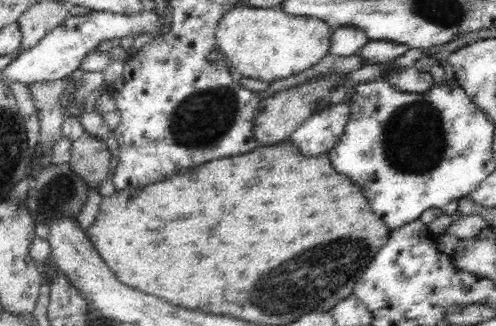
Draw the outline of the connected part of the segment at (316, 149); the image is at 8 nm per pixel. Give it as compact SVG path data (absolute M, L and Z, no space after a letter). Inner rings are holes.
M350 101L329 103L325 110L305 120L289 136L289 142L305 156L325 155L346 128L351 112Z

